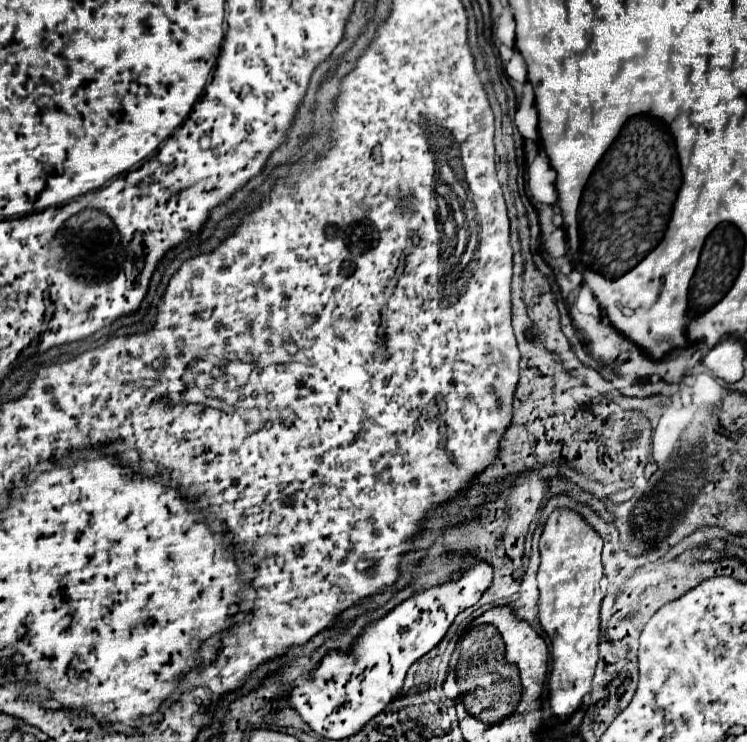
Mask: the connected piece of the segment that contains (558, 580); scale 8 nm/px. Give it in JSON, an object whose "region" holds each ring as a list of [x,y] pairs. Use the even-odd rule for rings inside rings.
{"region":[[[559,508],[549,516],[539,548],[539,622],[553,646],[549,706],[553,718],[565,722],[581,708],[583,698],[591,692],[595,666],[599,660],[599,610],[601,600],[605,598],[601,590],[603,538],[577,512]]]}

